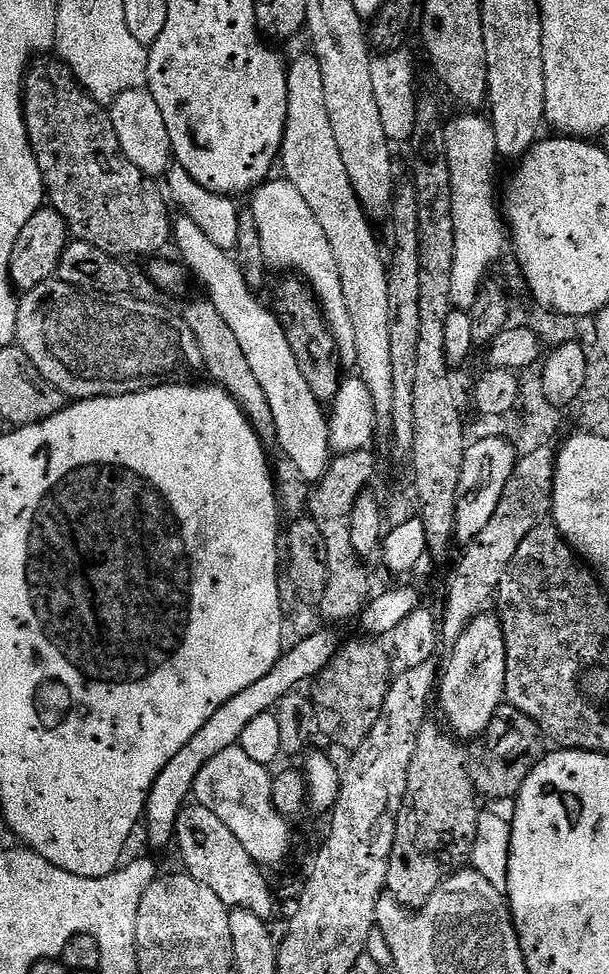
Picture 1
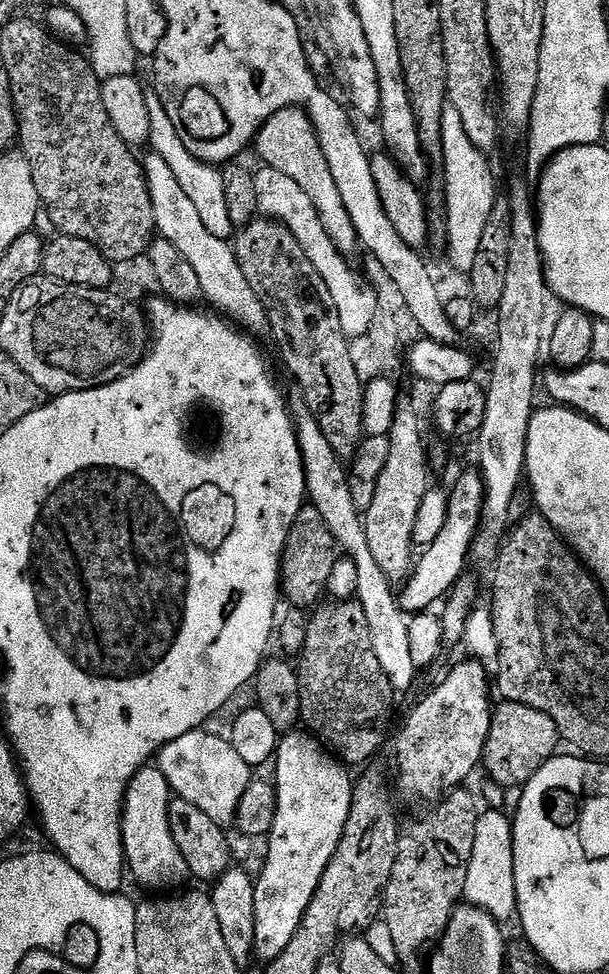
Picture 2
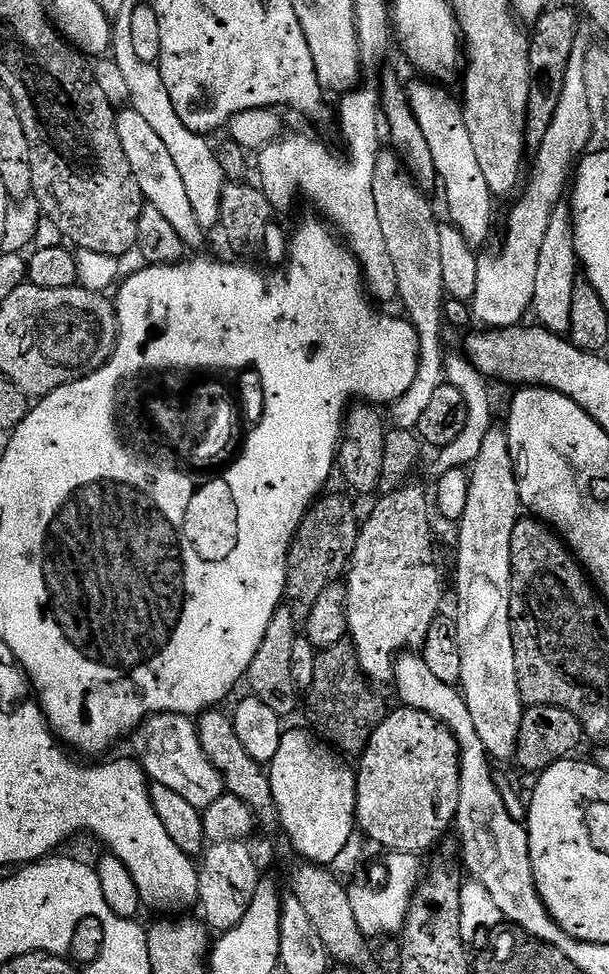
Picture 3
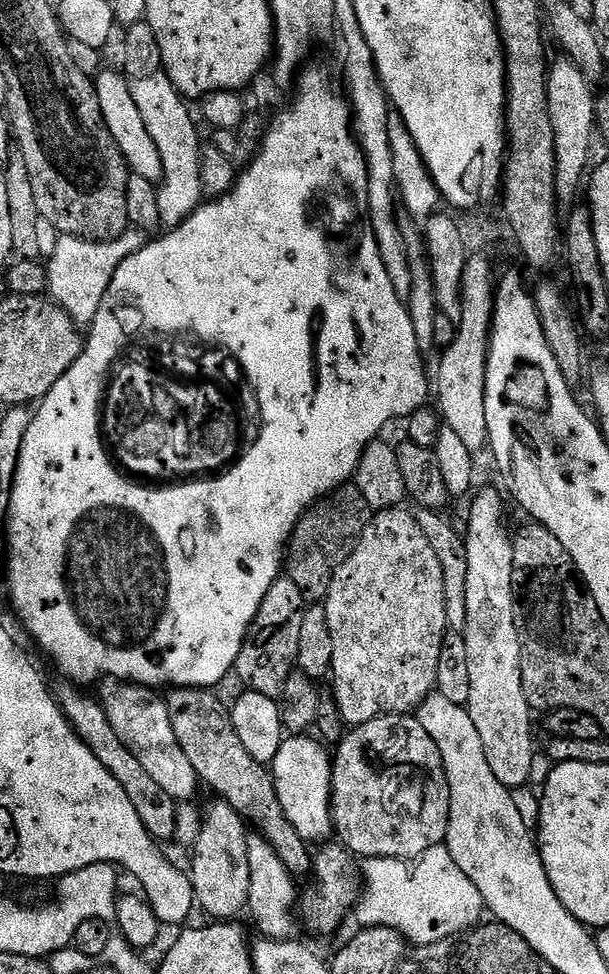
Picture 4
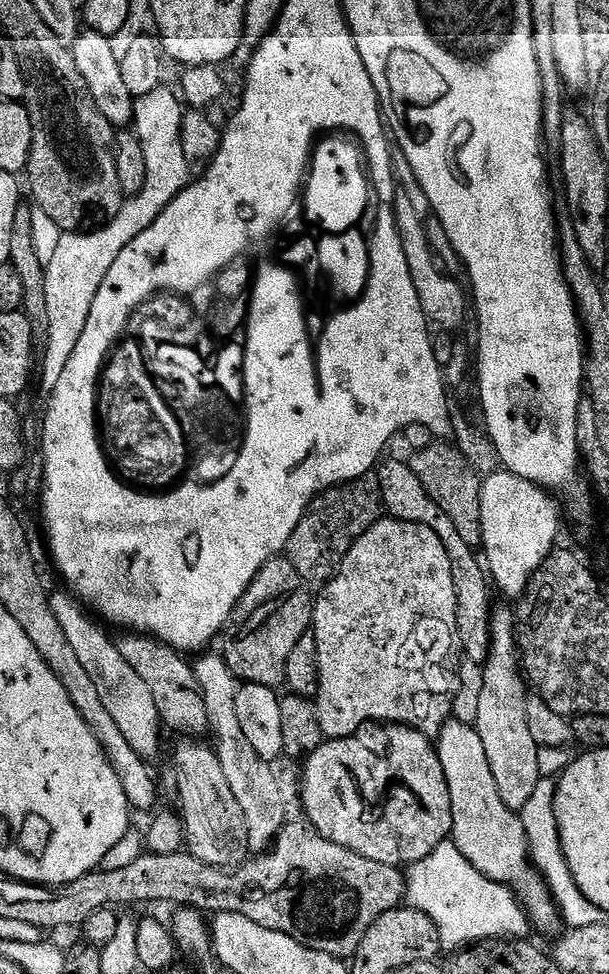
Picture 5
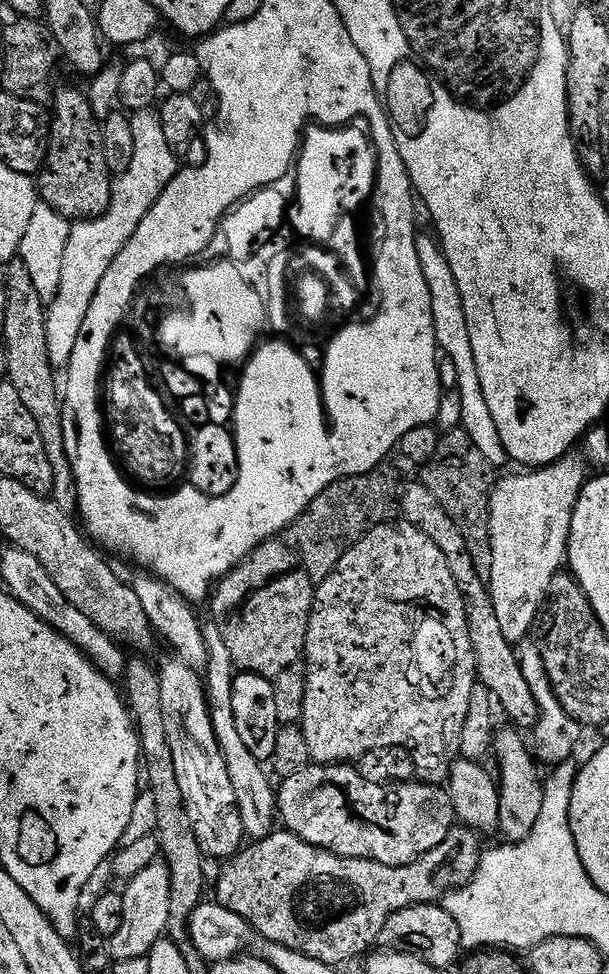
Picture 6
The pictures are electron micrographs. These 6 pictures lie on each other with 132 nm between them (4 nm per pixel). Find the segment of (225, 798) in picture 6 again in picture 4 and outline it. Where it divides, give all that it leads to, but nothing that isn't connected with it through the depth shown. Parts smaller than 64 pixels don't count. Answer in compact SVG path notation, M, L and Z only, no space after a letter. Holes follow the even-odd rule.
M217 803L209 806L200 836L194 843L196 857L192 860L190 875L199 907L205 908L212 915L213 921L228 922L248 907L252 873L248 853L250 828L244 817L235 812L228 803Z

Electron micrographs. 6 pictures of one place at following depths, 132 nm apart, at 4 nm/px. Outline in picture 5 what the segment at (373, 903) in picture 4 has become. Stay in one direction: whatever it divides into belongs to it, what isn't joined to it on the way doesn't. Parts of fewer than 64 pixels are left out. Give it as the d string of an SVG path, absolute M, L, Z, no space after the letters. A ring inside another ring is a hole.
M451 842L440 844L425 860L407 869L406 904L426 914L438 926L440 946L444 950L459 950L493 938L524 938L530 932L528 914L521 908L515 891L474 870Z

